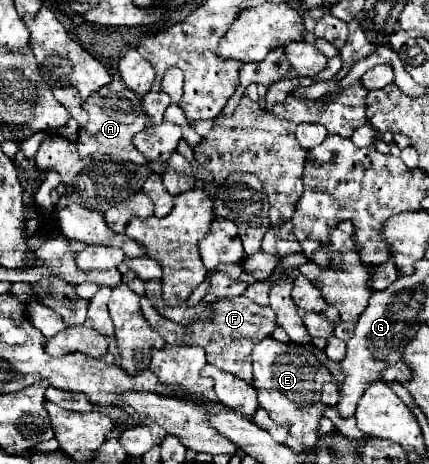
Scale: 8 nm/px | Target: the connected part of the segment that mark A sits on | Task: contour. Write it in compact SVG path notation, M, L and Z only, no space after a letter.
M111 81L107 87L101 87L95 95L91 95L91 99L85 101L85 111L89 113L89 123L85 127L79 127L79 139L77 139L79 155L85 157L91 153L107 153L121 161L147 165L143 153L139 153L131 143L133 135L137 131L143 131L147 125L147 117L141 105L141 95L135 95L135 91L127 89L121 81Z

